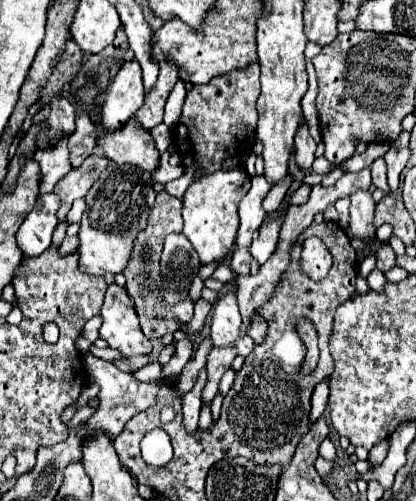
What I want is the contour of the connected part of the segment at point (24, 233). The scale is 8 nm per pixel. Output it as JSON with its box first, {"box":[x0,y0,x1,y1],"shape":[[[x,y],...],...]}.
{"box":[18,191,60,257],"shape":[[[52,191],[52,193],[44,193],[44,195],[38,197],[34,209],[28,213],[28,217],[24,219],[24,225],[18,231],[18,243],[20,243],[22,251],[24,251],[24,255],[36,257],[36,255],[40,255],[42,251],[46,251],[50,247],[52,233],[54,233],[54,229],[58,225],[58,217],[56,217],[58,209],[60,209],[60,195],[58,193]]]}

